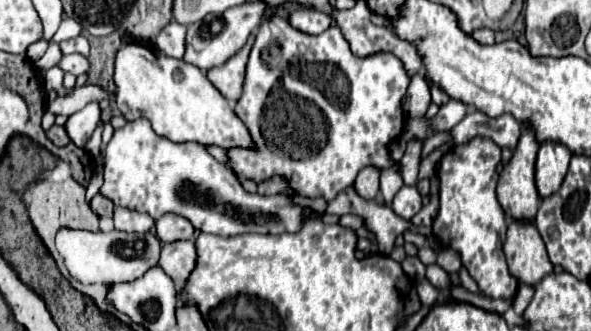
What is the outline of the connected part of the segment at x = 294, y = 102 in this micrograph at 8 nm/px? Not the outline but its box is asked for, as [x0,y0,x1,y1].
[227,16,409,202]

